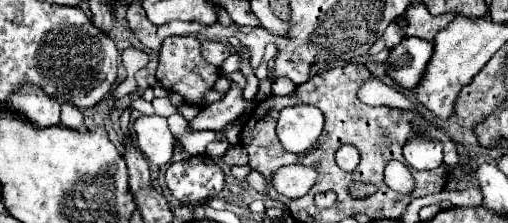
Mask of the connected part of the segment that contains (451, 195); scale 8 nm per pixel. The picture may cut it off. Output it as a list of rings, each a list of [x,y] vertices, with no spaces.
[[[450,188],[440,194],[428,196],[428,204],[440,204],[440,200],[452,202],[452,206],[480,206],[482,204],[482,192],[480,188]]]

